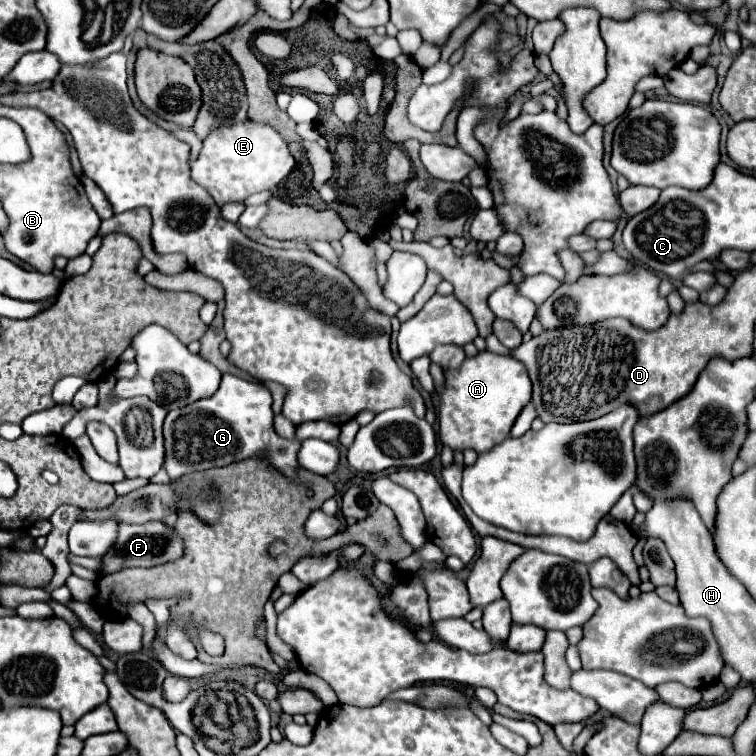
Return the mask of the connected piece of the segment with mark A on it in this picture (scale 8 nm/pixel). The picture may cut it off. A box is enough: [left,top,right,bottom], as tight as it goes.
[438,350,530,452]

